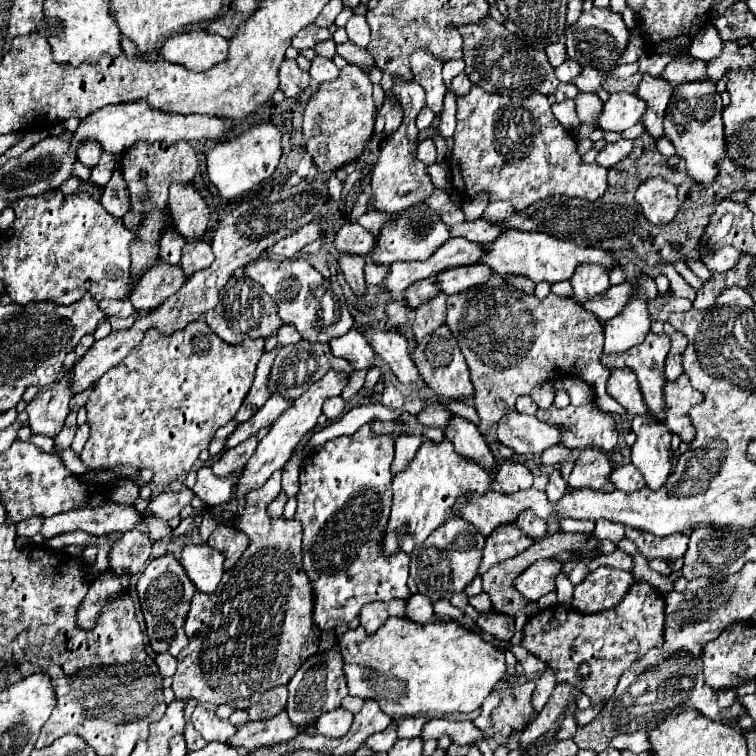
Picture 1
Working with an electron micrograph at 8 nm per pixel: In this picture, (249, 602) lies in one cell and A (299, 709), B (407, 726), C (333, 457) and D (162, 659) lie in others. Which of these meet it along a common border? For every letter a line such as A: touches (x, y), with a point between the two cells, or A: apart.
A: touches (300, 665)
B: apart
C: touches (307, 576)
D: touches (176, 666)

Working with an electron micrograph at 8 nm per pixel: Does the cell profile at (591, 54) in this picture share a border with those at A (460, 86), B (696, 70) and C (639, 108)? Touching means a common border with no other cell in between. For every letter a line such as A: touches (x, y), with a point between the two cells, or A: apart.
A: apart
B: apart
C: apart

